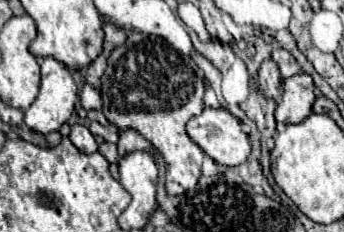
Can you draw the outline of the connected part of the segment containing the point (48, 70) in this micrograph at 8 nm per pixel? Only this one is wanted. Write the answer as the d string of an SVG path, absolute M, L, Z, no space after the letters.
M46 57L40 61L40 91L38 97L34 99L34 103L24 111L24 125L40 135L58 131L62 127L62 123L68 121L68 117L74 111L78 93L76 93L76 83L72 81L72 73L62 67L58 61Z

